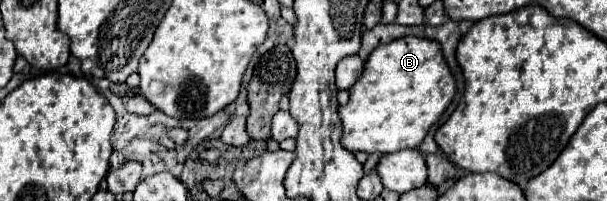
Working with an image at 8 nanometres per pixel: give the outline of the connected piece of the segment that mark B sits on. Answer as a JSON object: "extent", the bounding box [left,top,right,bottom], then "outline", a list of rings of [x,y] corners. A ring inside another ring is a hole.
{"extent":[339,35,457,153],"outline":[[[409,35],[379,45],[369,55],[359,81],[349,89],[349,103],[339,107],[339,117],[343,121],[341,143],[353,153],[395,153],[401,149],[415,149],[445,113],[455,93],[457,81],[449,71],[437,41]]]}

